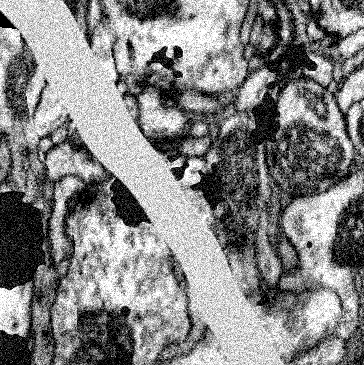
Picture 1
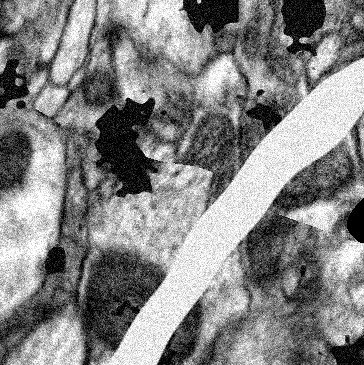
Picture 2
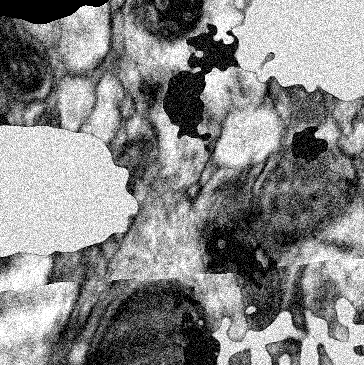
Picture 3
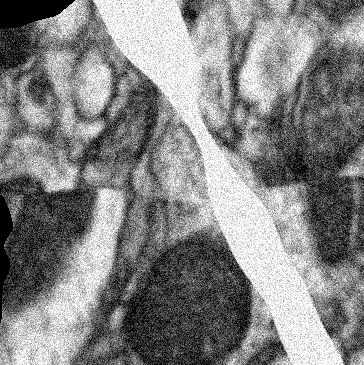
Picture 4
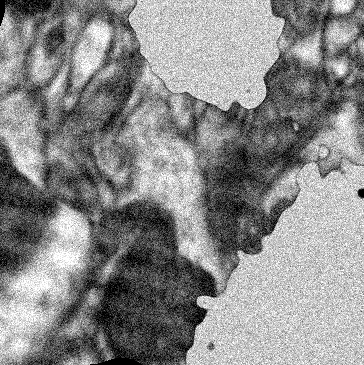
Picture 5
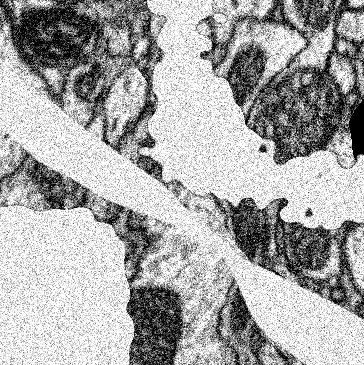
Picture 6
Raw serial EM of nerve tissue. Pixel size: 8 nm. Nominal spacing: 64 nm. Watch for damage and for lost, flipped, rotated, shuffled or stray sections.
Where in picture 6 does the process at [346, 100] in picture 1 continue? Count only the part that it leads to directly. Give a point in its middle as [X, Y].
[341, 69]

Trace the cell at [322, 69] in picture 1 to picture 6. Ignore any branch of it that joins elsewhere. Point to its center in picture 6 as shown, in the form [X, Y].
[357, 26]

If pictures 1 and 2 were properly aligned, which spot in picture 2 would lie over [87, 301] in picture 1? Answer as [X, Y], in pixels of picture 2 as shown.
[121, 254]

